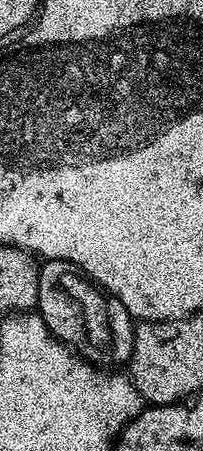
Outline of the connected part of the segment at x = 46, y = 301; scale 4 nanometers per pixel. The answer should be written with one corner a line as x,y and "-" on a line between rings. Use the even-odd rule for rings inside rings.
45,260
40,263
39,296
35,310
55,338
60,342
72,344
78,351
83,352
88,361
94,364
128,363
131,319
127,308
123,308
117,298
105,293
70,262

